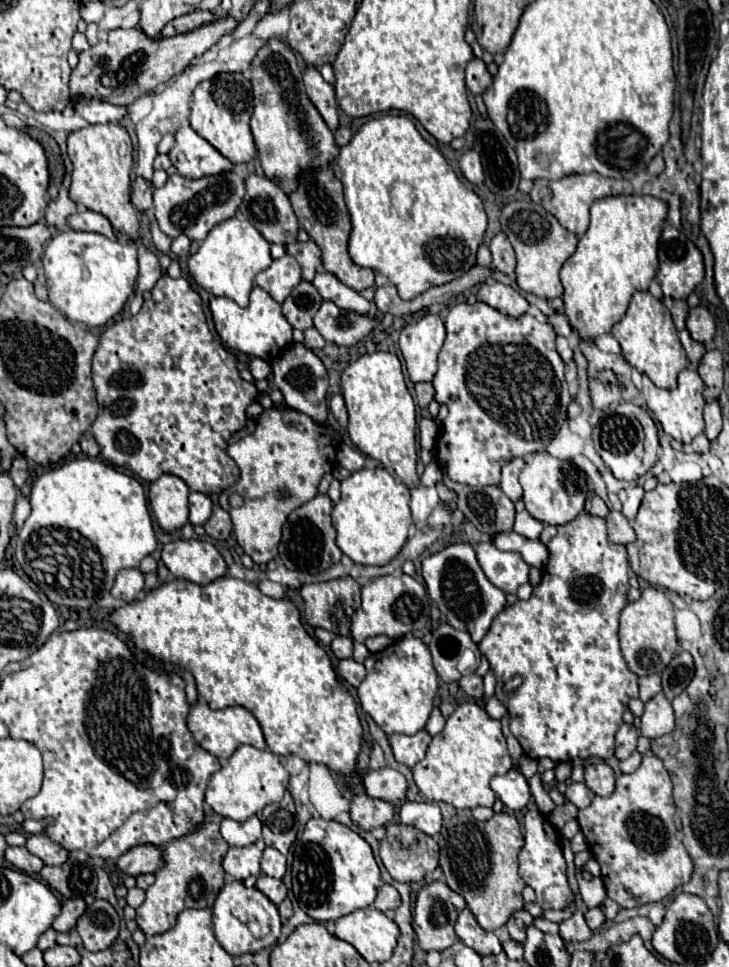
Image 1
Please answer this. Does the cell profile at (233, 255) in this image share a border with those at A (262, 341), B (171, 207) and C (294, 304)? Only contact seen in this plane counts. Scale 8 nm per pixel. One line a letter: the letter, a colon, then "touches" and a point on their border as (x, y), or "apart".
A: touches (232, 298)
B: touches (214, 226)
C: apart

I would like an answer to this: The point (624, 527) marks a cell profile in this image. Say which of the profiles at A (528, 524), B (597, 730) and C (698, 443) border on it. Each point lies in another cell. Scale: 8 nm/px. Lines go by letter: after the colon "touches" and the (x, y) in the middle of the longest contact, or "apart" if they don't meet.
A: apart
B: touches (608, 537)
C: apart

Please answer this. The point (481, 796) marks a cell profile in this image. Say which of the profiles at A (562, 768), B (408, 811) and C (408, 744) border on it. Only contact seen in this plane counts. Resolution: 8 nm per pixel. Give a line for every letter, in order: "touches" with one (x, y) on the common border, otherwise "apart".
A: apart
B: touches (429, 800)
C: touches (425, 752)

